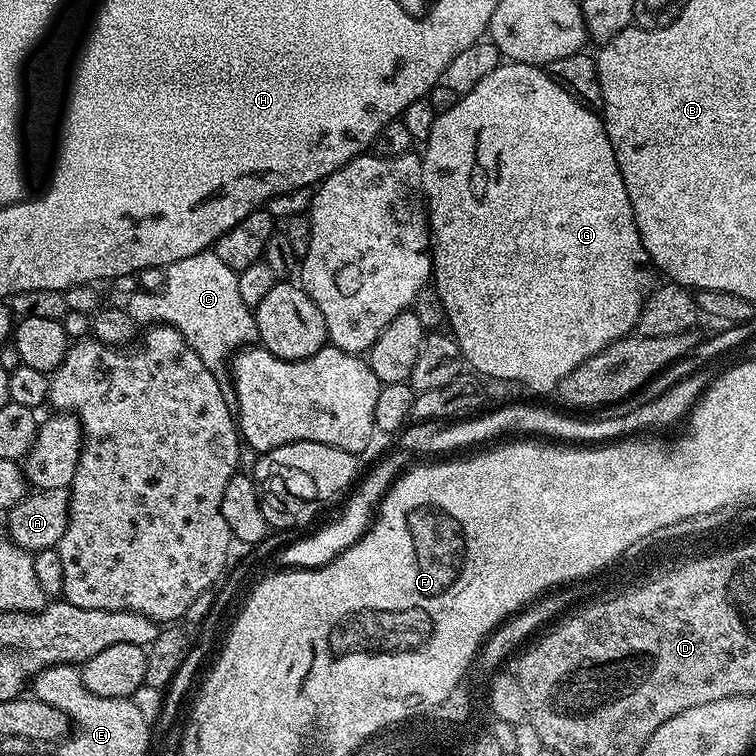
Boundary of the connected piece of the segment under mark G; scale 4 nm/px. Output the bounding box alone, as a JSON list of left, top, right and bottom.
[420,62,654,394]

